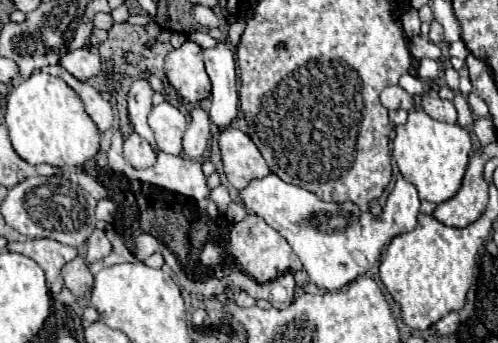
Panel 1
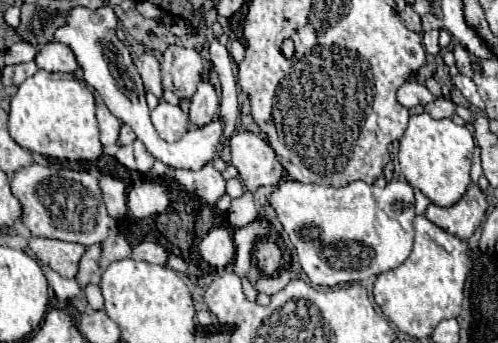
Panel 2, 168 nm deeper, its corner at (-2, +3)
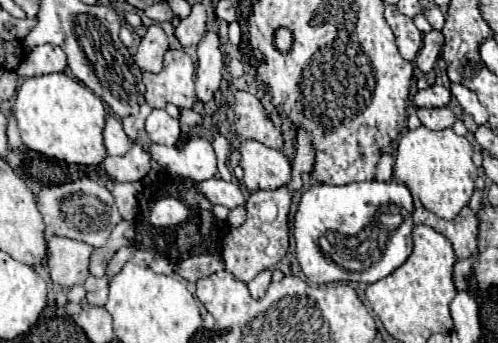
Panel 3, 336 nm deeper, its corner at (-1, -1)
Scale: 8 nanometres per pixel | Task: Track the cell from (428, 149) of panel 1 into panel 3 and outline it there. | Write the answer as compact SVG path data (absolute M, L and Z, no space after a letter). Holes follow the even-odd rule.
M419 127L415 131L407 131L395 153L393 175L409 187L413 195L419 197L425 209L435 213L441 219L453 219L471 199L475 191L475 179L479 169L471 161L473 147L465 137L453 133L453 129L431 131L427 127Z

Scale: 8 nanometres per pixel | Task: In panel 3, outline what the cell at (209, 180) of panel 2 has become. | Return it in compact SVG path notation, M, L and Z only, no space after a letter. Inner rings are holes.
M209 179L209 181L201 183L201 191L213 205L219 203L229 209L245 205L245 197L237 183L229 183L223 179Z

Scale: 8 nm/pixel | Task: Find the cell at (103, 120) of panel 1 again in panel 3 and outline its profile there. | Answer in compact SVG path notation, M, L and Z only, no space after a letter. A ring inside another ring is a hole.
M107 115L107 125L103 131L103 137L105 137L107 155L125 155L133 145L133 141L125 135L121 121L111 115Z

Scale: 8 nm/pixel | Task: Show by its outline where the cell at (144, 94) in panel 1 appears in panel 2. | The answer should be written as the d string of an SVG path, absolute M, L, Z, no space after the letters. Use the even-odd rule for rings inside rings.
M146 51L144 55L138 57L136 69L138 69L140 77L142 77L144 89L161 99L163 88L162 83L160 83L160 63L158 63L158 59L152 55L152 51Z

